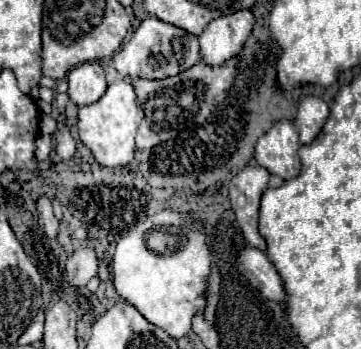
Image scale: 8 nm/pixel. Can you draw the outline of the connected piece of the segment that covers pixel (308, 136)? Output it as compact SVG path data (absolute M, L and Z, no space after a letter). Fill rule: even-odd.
M305 95L301 99L295 125L299 129L299 141L303 145L315 139L315 135L321 131L323 123L327 121L327 115L329 115L329 105L323 99L315 95Z

